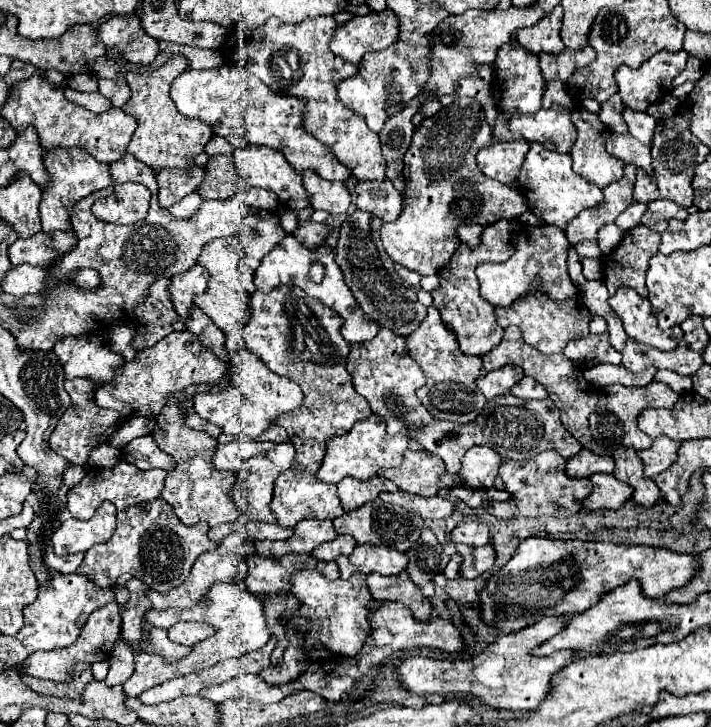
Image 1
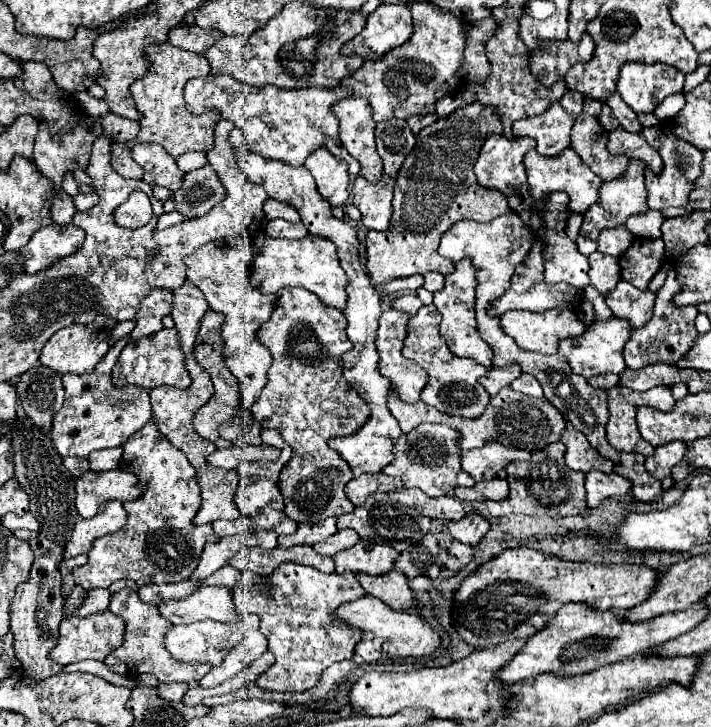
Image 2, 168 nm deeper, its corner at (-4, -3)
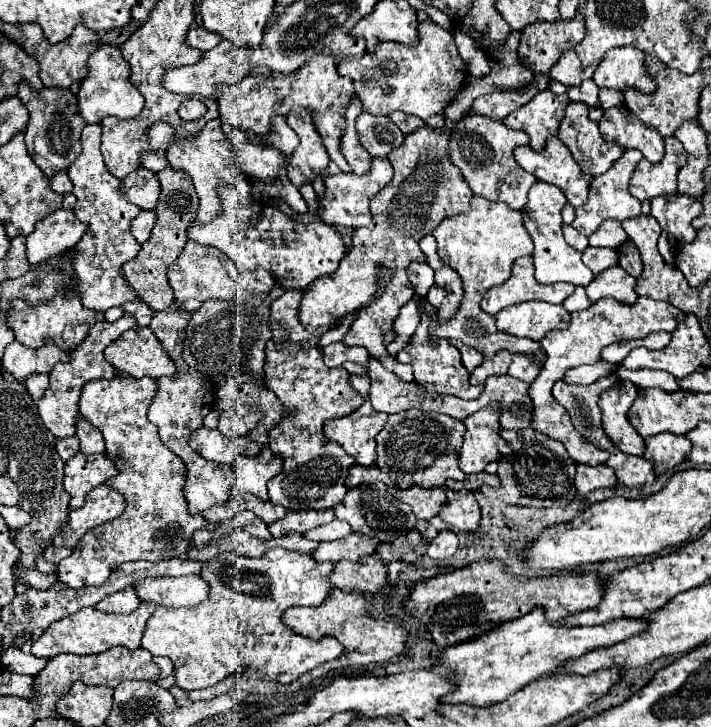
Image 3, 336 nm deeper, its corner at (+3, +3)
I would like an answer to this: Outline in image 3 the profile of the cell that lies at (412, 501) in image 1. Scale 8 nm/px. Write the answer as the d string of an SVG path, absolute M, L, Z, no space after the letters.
M410 486L406 490L396 490L396 496L410 504L416 518L430 520L440 512L440 508L446 504L446 492L442 488L420 488L420 486Z

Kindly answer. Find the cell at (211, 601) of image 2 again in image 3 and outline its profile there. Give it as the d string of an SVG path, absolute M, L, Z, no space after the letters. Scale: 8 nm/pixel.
M196 576L148 578L144 582L136 582L134 588L140 600L166 608L194 608L210 596L204 578Z

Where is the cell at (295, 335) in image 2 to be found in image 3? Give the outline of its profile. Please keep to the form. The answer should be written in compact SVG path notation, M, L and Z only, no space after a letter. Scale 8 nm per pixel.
M286 290L270 304L268 328L272 338L266 344L266 364L262 386L272 390L284 406L284 418L268 430L270 450L282 458L280 476L268 482L270 502L284 506L286 510L326 510L340 504L346 496L346 474L354 464L342 446L330 442L322 434L326 420L348 416L364 404L364 398L348 382L348 372L328 368L318 348L318 334L308 332L300 318L302 290Z

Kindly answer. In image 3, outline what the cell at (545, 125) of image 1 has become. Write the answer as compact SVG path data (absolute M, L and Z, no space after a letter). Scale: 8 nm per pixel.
M544 90L502 122L512 130L524 130L530 136L530 148L540 152L550 136L558 136L560 120L564 118L568 104L570 98L566 94L558 96L552 90Z

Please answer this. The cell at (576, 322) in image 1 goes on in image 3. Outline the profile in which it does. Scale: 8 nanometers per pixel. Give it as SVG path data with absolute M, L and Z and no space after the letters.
M526 302L500 310L496 314L496 326L506 334L540 342L550 330L568 328L570 314L564 310L564 306L552 306L548 302Z

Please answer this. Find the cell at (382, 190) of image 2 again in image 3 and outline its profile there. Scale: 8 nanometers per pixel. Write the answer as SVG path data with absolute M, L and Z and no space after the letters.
M376 158L372 164L372 170L364 176L358 176L354 172L346 172L346 174L336 174L336 176L326 176L324 184L326 184L326 196L320 200L320 206L324 208L324 212L320 212L320 220L332 226L350 226L350 228L358 228L358 226L368 226L372 222L372 214L370 214L370 200L384 188L388 186L388 182L392 180L392 166L386 158Z

